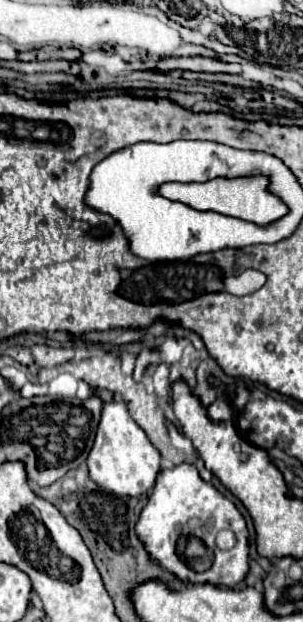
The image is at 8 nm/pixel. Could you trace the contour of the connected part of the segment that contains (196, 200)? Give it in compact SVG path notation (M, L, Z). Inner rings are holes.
M261 175L239 177L239 179L219 177L219 179L213 179L207 183L165 183L165 185L161 185L159 193L171 201L181 201L199 211L217 211L223 215L233 215L233 217L239 217L245 221L255 221L261 225L285 215L285 205L267 191L267 179Z

